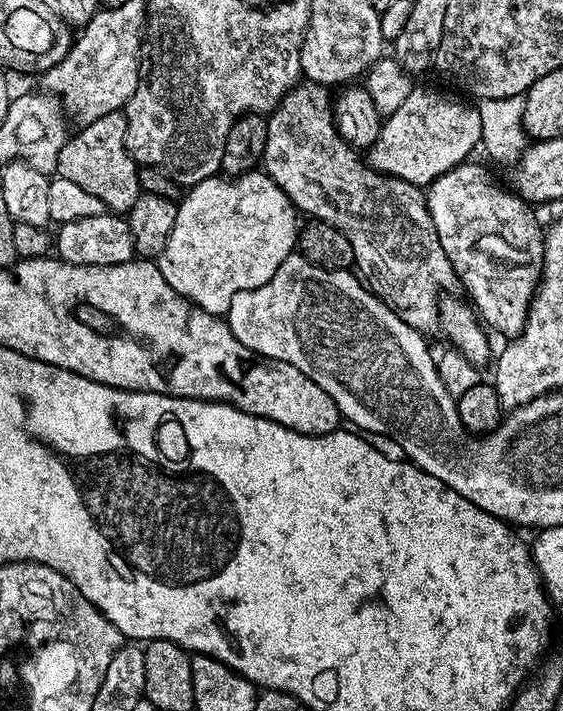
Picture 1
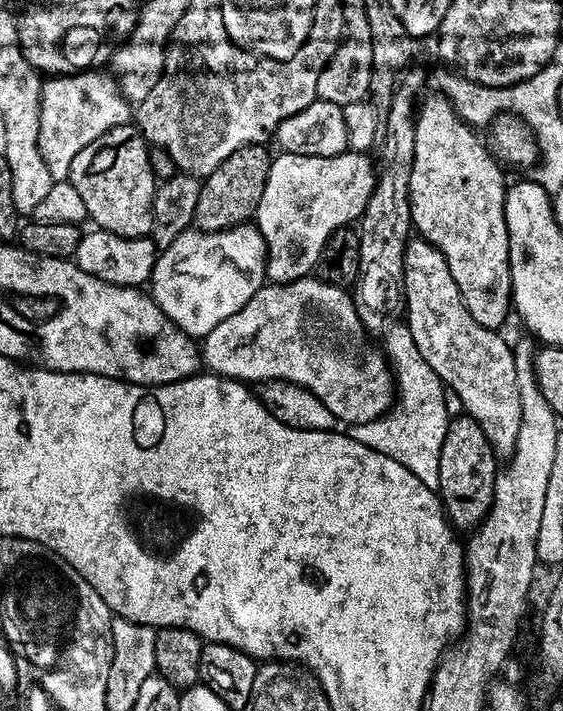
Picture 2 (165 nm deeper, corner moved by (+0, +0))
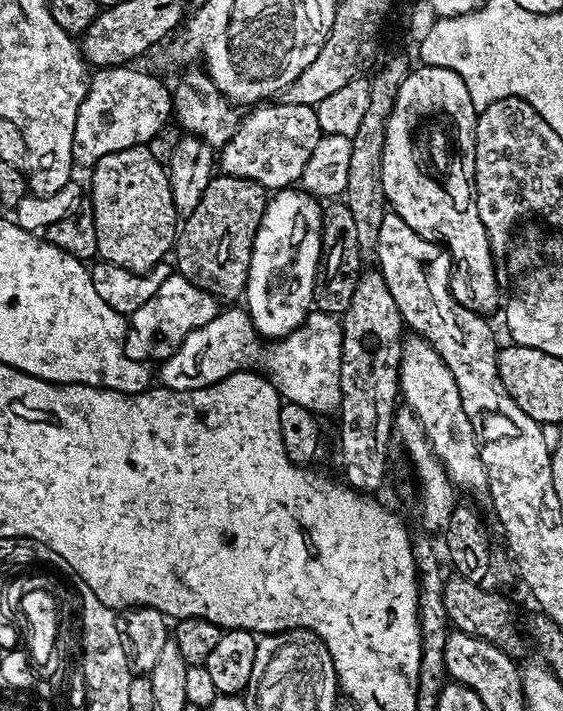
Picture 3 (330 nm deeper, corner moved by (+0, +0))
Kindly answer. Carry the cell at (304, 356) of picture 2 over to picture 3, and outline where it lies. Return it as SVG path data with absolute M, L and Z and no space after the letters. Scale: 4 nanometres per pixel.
M228 306L217 311L206 326L186 334L186 338L163 360L158 368L158 380L170 390L198 390L222 382L230 374L255 369L264 360L263 375L275 386L277 392L289 404L306 406L306 410L323 414L335 413L340 406L340 359L342 358L341 321L331 311L313 310L308 317L285 336L273 339L265 350L260 343L252 317L240 308Z

